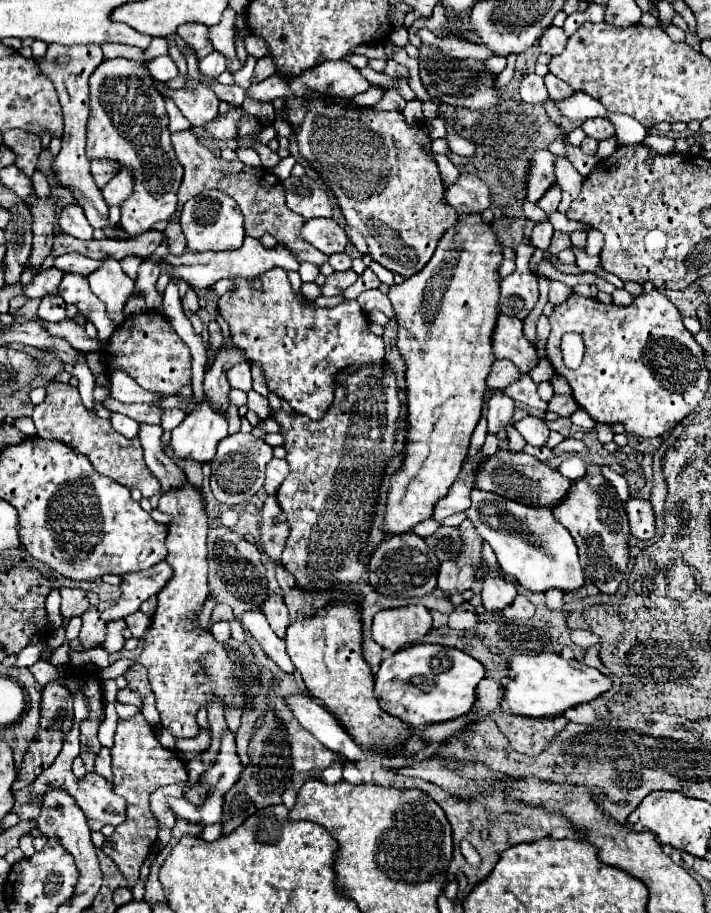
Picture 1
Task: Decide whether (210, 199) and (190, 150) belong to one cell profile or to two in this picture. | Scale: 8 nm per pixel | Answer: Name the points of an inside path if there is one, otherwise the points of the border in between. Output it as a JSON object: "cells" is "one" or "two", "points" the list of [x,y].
{"cells":"two","points":[[184,208],[184,205],[191,198],[210,189],[220,190],[220,193],[225,193],[237,205]]}

